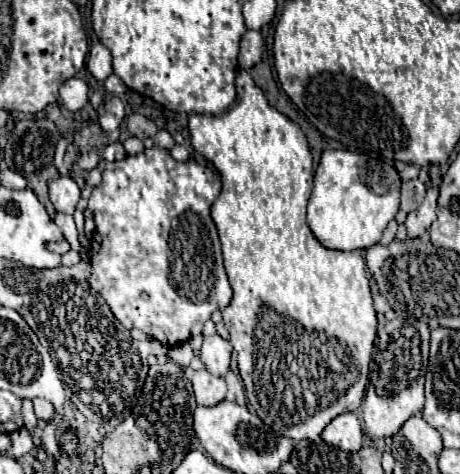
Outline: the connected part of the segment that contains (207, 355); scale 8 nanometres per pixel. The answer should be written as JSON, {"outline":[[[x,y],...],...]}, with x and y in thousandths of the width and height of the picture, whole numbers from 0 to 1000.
{"outline":[[[476,705],[463,709],[446,709],[441,730],[437,730],[437,759],[446,768],[446,776],[467,789],[467,793],[485,793],[498,781],[498,764],[502,764],[502,726],[493,717],[485,717]]]}

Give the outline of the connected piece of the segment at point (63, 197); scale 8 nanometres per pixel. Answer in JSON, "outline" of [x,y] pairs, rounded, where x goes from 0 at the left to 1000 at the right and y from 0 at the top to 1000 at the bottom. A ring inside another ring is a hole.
{"outline":[[[128,371],[107,380],[107,422],[115,426],[124,447],[141,447],[141,451],[159,451],[167,426],[172,426],[172,392],[159,376],[150,371]]]}

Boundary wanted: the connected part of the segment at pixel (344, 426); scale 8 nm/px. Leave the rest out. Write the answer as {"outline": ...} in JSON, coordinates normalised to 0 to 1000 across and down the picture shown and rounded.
{"outline":[[[767,869],[741,873],[733,882],[724,882],[707,911],[698,916],[698,924],[720,937],[733,941],[750,954],[776,954],[785,945],[789,932],[789,907],[785,907],[785,890]]]}

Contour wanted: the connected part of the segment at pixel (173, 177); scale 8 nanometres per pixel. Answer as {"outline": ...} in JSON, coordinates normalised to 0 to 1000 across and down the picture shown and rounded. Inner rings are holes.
{"outline":[[[341,308],[311,316],[307,325],[293,329],[276,329],[259,342],[220,342],[215,359],[224,367],[224,384],[215,392],[202,397],[198,418],[193,418],[193,443],[202,447],[202,464],[207,464],[207,494],[198,502],[198,527],[193,527],[193,553],[198,553],[198,586],[193,586],[193,603],[202,612],[211,612],[224,633],[237,641],[241,658],[250,662],[250,671],[272,688],[272,692],[302,692],[307,700],[315,700],[320,709],[346,717],[354,730],[380,730],[393,722],[415,717],[420,709],[441,700],[441,684],[459,671],[463,654],[476,650],[472,637],[472,586],[480,586],[480,654],[498,641],[502,633],[502,603],[493,595],[493,578],[485,565],[485,544],[480,544],[480,519],[476,519],[476,502],[472,502],[472,485],[467,473],[454,456],[454,439],[467,426],[467,418],[480,405],[480,384],[472,376],[472,367],[450,354],[450,350],[433,350],[424,338],[407,338],[407,342],[385,342],[367,329],[363,316],[350,316]]]}

